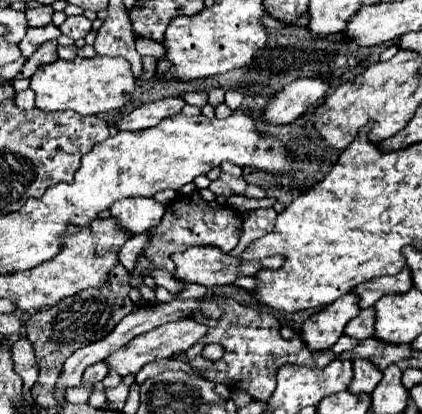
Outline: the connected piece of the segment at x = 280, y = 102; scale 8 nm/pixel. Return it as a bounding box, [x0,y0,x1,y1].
[265,79,331,125]

